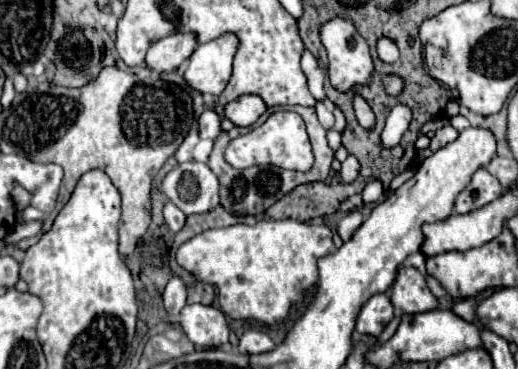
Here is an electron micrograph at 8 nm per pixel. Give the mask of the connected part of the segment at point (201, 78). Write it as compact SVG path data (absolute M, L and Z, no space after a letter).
M232 32L218 36L208 44L198 44L184 70L186 82L202 94L220 94L232 76L236 50L238 36Z

